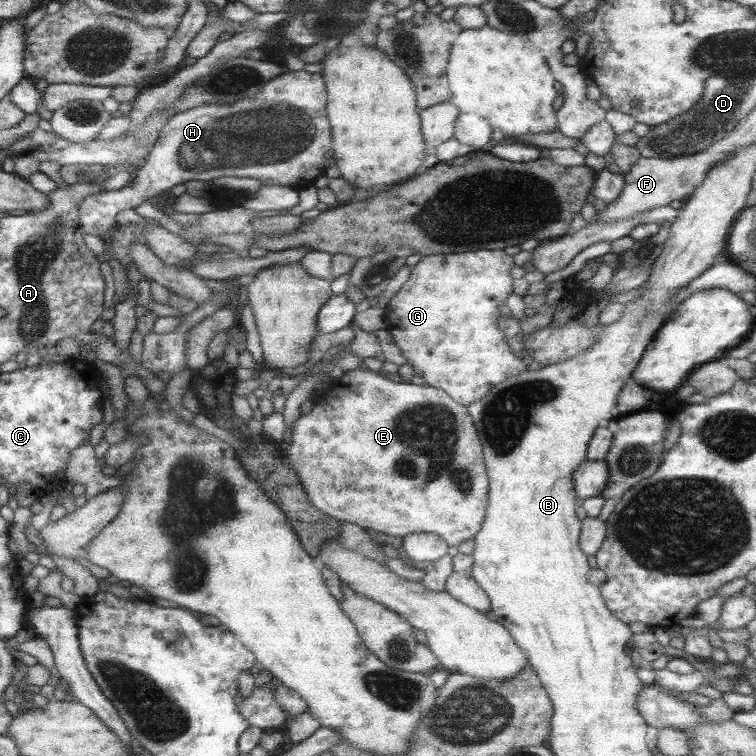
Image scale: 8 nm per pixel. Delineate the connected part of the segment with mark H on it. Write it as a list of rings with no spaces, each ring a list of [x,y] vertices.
[[[303,69],[298,71],[285,71],[279,76],[268,80],[260,89],[255,91],[251,97],[237,100],[231,105],[202,105],[189,109],[187,111],[176,113],[175,115],[169,117],[166,123],[160,128],[158,137],[156,141],[149,149],[143,164],[140,167],[134,168],[132,170],[131,177],[128,183],[121,189],[104,191],[95,193],[85,198],[82,198],[78,204],[78,225],[83,233],[88,234],[87,236],[100,236],[100,233],[105,232],[107,229],[111,228],[115,224],[115,215],[117,212],[123,209],[134,209],[136,206],[142,202],[148,202],[149,200],[155,200],[159,195],[166,193],[172,186],[176,184],[181,184],[187,182],[187,180],[213,180],[213,178],[219,178],[219,176],[235,176],[235,178],[255,178],[261,182],[261,184],[278,184],[283,186],[289,186],[293,188],[301,188],[312,184],[315,177],[328,173],[332,170],[332,157],[327,159],[325,157],[325,152],[330,150],[331,146],[331,133],[330,126],[326,117],[325,106],[326,106],[326,88],[324,85],[324,80],[319,73],[308,73]]]

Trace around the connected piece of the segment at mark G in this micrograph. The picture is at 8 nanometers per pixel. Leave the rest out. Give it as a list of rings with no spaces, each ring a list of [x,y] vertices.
[[[475,250],[459,254],[422,256],[409,268],[408,279],[384,306],[385,326],[401,356],[427,386],[442,390],[453,402],[466,407],[479,400],[494,384],[526,370],[498,329],[499,305],[513,292],[509,275],[512,256],[500,250]]]

